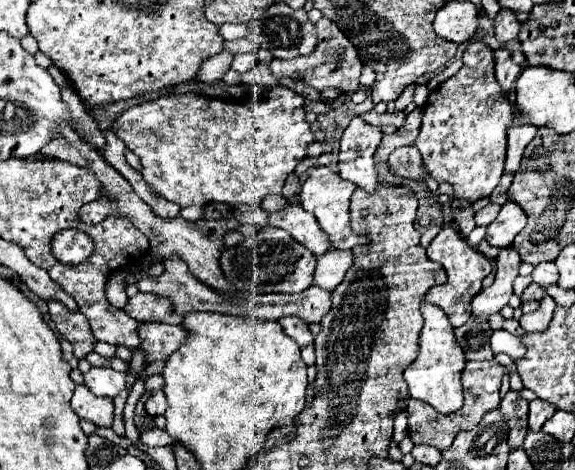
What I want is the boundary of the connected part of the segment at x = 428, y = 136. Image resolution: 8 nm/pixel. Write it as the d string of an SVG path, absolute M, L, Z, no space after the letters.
M481 41L469 46L473 50L465 50L461 70L429 94L423 106L423 124L413 146L421 152L429 174L453 186L455 198L475 202L489 196L503 176L507 126L513 122L513 112L495 78L493 50Z

